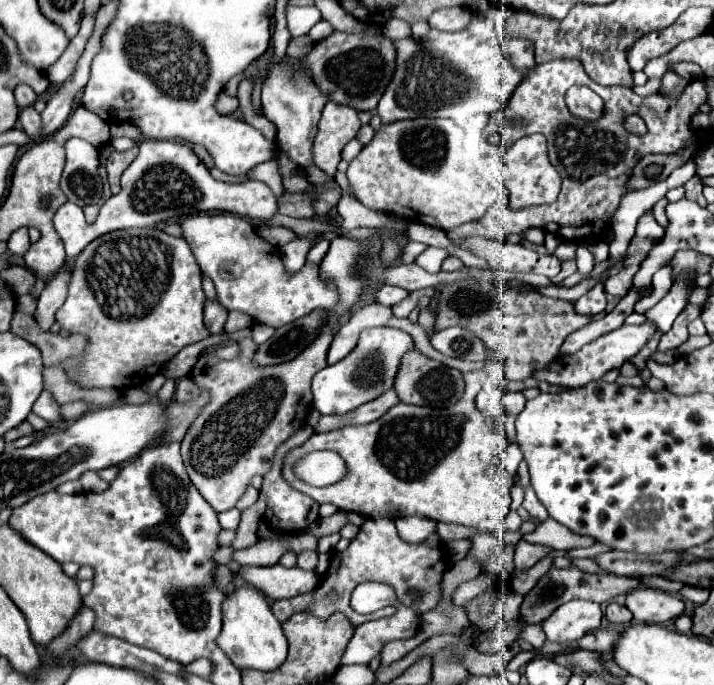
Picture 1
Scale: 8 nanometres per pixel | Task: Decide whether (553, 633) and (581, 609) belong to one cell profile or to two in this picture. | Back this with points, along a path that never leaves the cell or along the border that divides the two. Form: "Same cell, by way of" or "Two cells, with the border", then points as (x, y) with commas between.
Same cell, by way of (554, 630)

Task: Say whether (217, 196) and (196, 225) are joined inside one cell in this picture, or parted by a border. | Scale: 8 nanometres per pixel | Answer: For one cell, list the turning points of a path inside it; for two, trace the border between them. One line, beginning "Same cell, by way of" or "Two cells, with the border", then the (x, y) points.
Two cells, with the border (181, 219), (186, 218), (186, 216), (195, 216), (199, 213), (229, 212), (230, 214), (235, 214), (236, 216), (252, 220), (253, 222)

